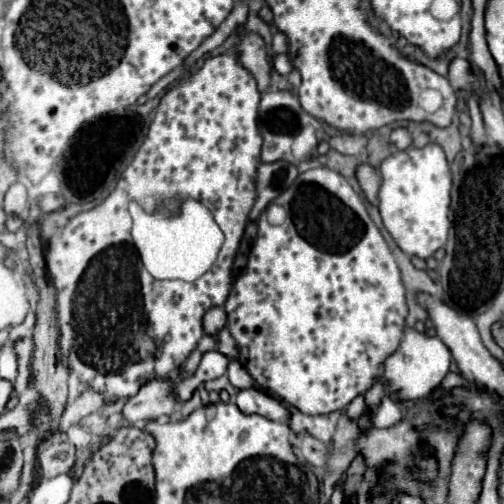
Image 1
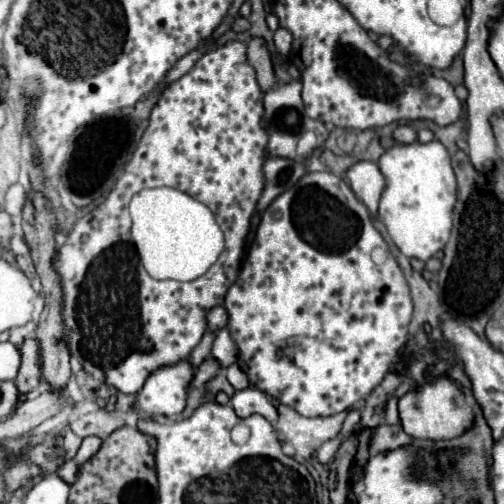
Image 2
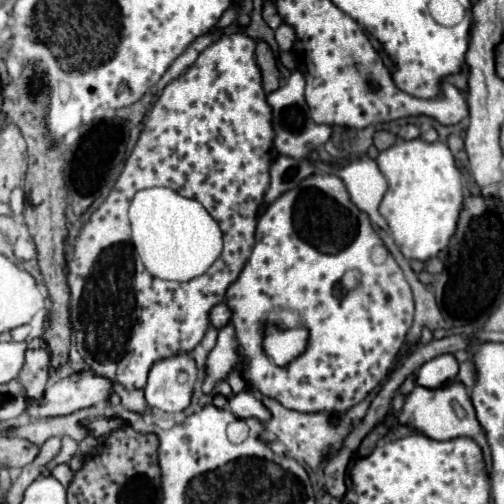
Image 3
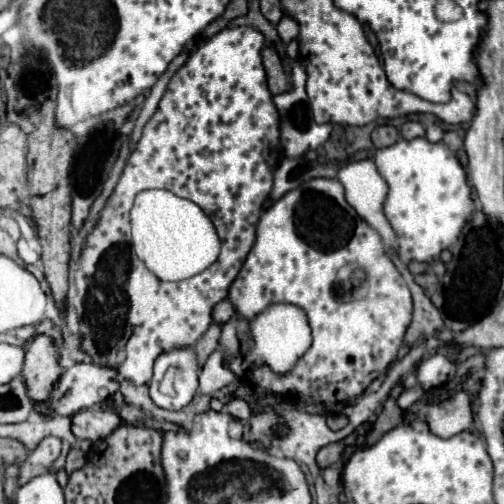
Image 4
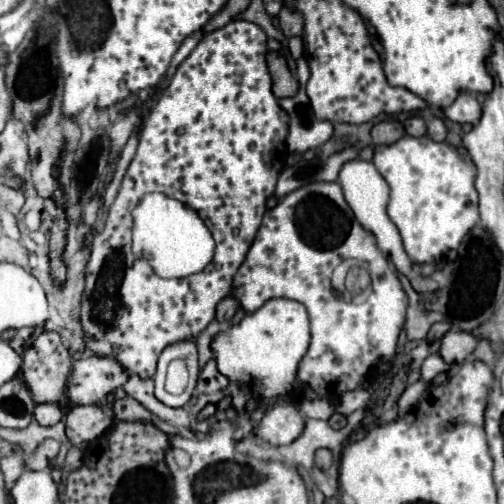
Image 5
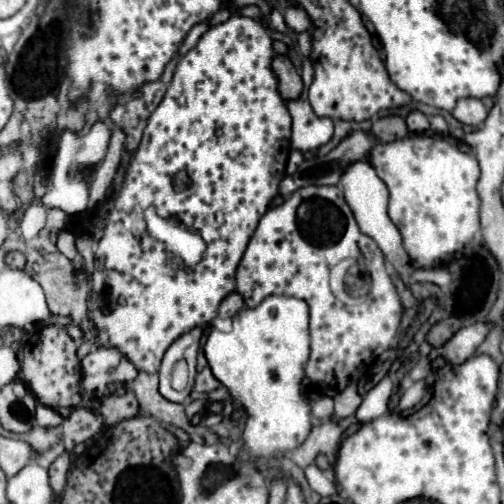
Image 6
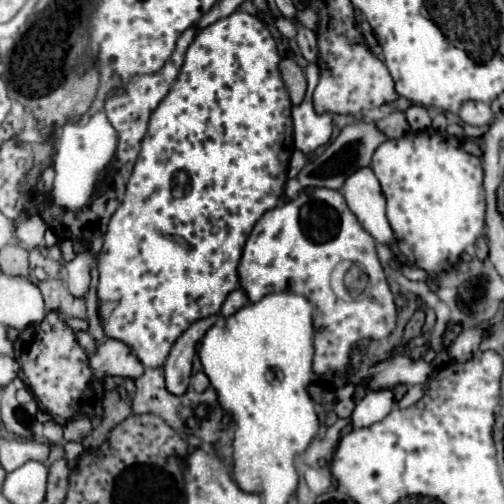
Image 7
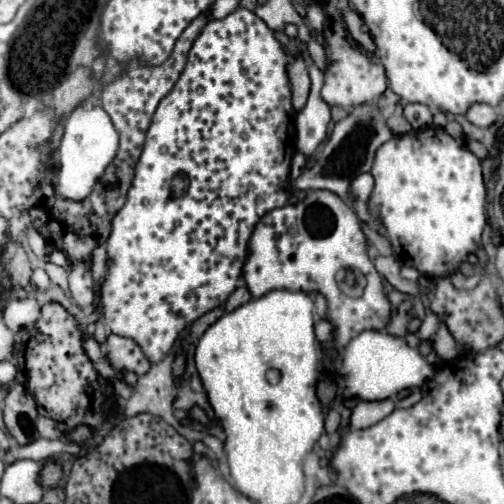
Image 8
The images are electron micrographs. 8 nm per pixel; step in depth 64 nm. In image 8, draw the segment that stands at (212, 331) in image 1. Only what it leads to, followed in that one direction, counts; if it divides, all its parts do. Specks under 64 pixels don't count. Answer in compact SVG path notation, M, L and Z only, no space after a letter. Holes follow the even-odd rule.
M240 286L240 288L236 288L236 290L230 294L230 298L226 300L224 308L226 308L226 312L232 312L232 308L238 308L240 304L246 304L248 300L250 300L250 292L248 292L248 288Z

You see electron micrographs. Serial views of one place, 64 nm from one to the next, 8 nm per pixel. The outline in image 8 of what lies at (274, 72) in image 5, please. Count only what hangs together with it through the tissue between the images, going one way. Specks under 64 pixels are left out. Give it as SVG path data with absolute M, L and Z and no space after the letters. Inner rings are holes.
M296 58L294 62L290 62L286 66L286 74L290 80L290 88L292 88L292 104L294 110L300 110L306 104L308 92L310 92L310 80L308 80L308 70L302 58Z

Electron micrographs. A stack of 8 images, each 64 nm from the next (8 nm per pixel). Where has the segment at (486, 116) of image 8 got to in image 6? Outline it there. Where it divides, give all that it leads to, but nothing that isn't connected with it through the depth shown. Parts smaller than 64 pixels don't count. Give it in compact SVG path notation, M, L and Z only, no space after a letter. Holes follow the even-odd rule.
M460 98L452 110L452 116L462 124L480 126L484 116L488 116L488 108L478 98Z

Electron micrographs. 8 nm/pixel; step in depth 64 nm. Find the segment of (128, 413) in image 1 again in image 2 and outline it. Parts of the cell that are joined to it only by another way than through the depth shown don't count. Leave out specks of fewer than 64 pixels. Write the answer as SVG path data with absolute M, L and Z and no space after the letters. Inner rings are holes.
M186 360L176 366L164 366L156 370L138 392L132 404L134 412L144 412L146 416L176 416L186 406L186 388L194 378L194 370Z

